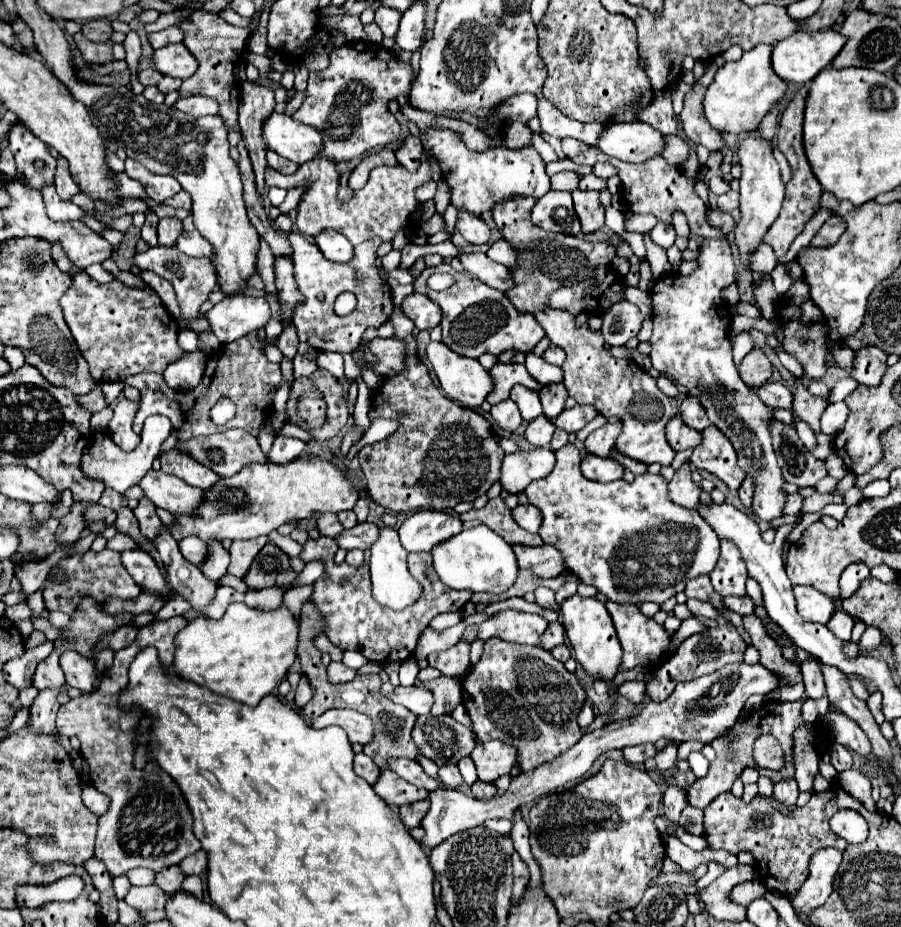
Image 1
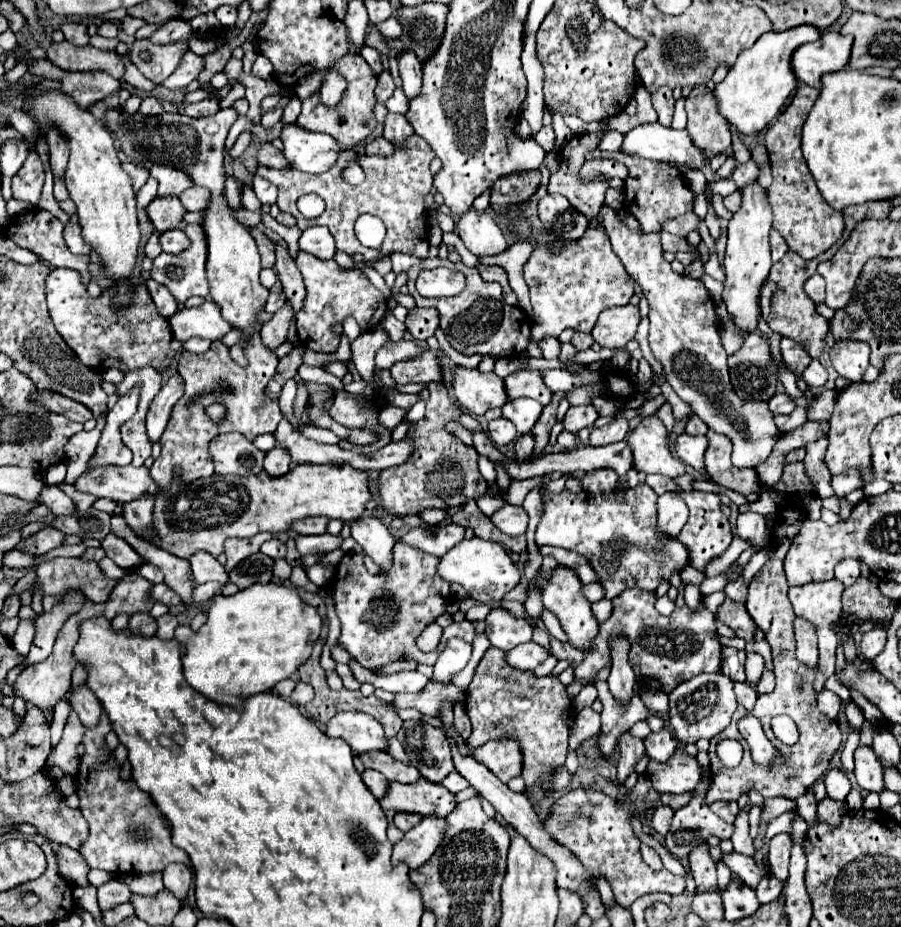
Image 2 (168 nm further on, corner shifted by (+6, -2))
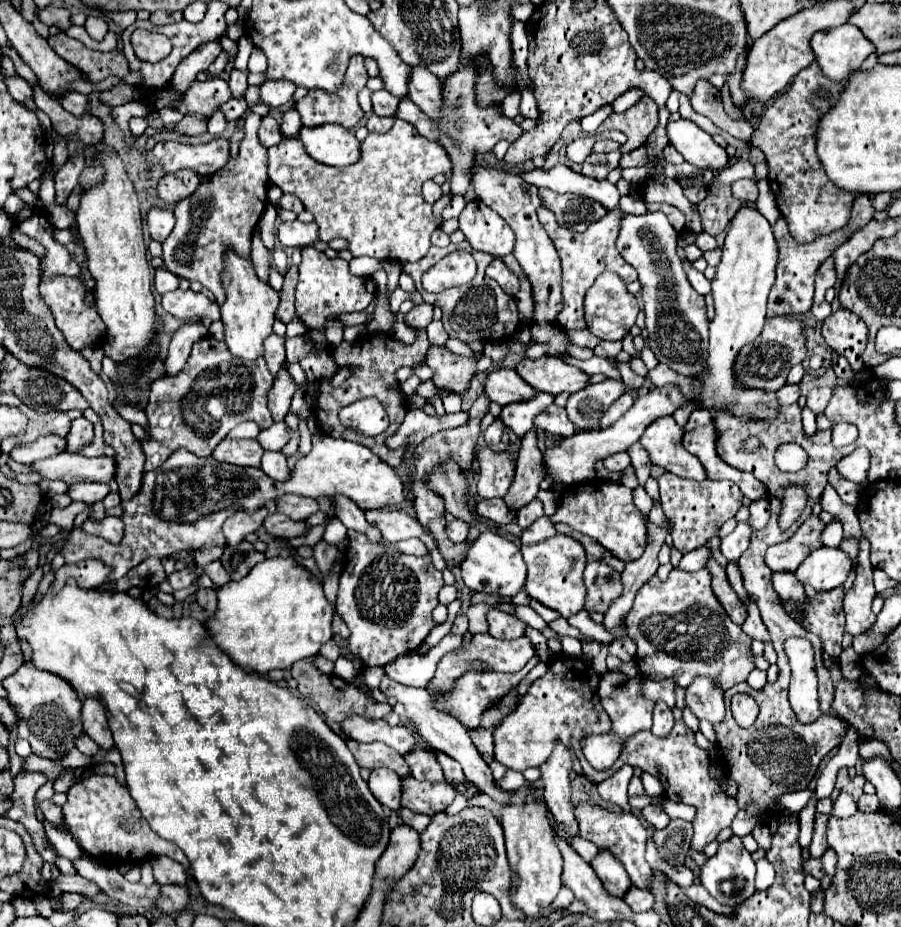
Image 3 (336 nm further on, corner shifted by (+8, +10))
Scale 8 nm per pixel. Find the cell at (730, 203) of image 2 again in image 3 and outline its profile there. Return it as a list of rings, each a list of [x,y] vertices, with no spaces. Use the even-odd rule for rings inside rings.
[[[742,179],[742,181],[736,181],[732,183],[732,193],[736,195],[736,199],[744,199],[744,201],[756,201],[758,197],[758,187],[756,187],[756,181],[750,181],[750,179]]]

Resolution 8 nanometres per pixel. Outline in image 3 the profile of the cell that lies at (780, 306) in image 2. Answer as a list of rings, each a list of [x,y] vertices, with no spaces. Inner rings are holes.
[[[860,195],[854,201],[852,207],[852,217],[850,223],[838,231],[832,231],[830,235],[822,235],[816,237],[812,243],[796,243],[794,237],[788,231],[788,225],[784,221],[784,217],[780,217],[776,221],[776,225],[772,227],[774,237],[778,241],[780,247],[780,259],[776,265],[776,281],[772,285],[770,297],[768,297],[768,317],[776,317],[776,315],[802,315],[812,307],[812,295],[814,295],[814,273],[816,269],[842,245],[846,243],[852,233],[856,233],[860,227],[864,227],[864,223],[868,223],[874,217],[874,207],[872,207],[872,195]]]

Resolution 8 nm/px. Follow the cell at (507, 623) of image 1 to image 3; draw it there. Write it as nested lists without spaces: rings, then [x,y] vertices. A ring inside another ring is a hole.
[[[490,609],[488,613],[488,627],[490,627],[490,635],[496,639],[518,639],[524,635],[526,623],[522,623],[516,615],[508,615],[496,609]]]

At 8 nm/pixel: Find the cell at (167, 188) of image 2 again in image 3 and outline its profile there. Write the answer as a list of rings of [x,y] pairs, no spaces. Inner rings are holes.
[[[218,137],[210,143],[186,145],[178,141],[158,141],[152,149],[154,159],[166,173],[180,169],[194,169],[200,175],[212,175],[220,171],[230,159],[230,139]]]

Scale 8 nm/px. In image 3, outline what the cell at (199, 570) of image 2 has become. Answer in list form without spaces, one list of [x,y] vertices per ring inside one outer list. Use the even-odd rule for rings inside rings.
[[[214,561],[214,563],[206,565],[206,567],[204,567],[204,573],[214,581],[214,589],[220,589],[220,587],[224,587],[226,583],[230,583],[230,577],[226,575],[224,567],[220,565],[220,561]]]

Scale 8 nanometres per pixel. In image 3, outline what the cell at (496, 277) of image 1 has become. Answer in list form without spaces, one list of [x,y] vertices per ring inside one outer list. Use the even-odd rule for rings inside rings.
[[[494,259],[494,261],[488,265],[486,273],[504,289],[504,293],[508,293],[508,295],[516,295],[516,293],[518,293],[518,289],[520,289],[518,277],[504,265],[502,259]]]

